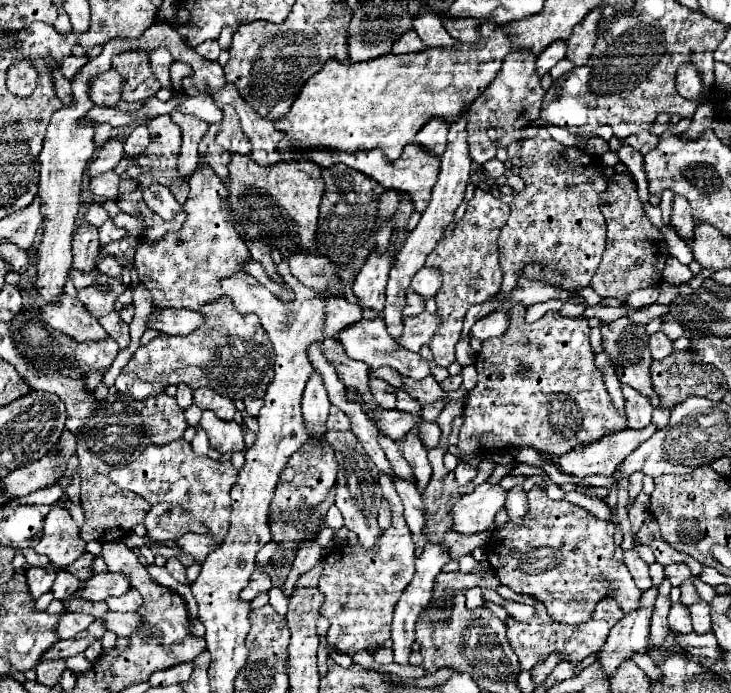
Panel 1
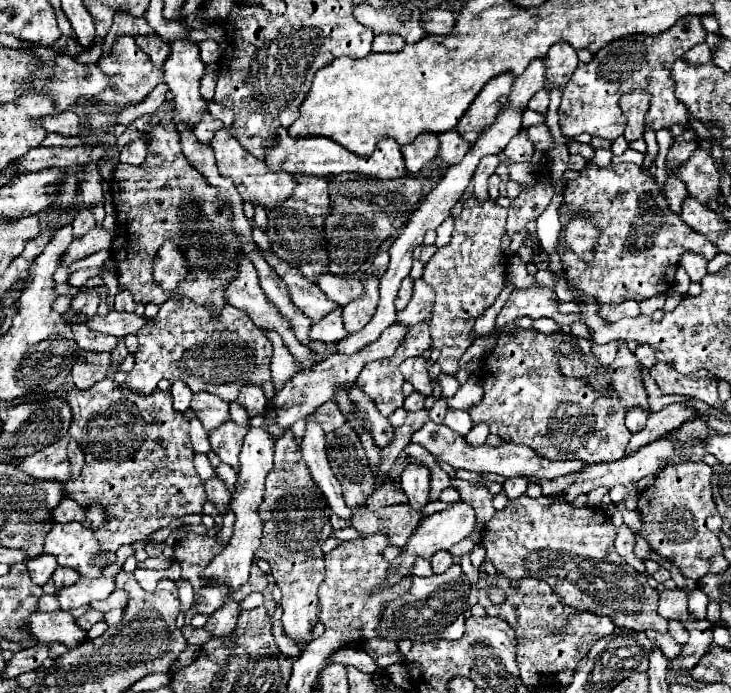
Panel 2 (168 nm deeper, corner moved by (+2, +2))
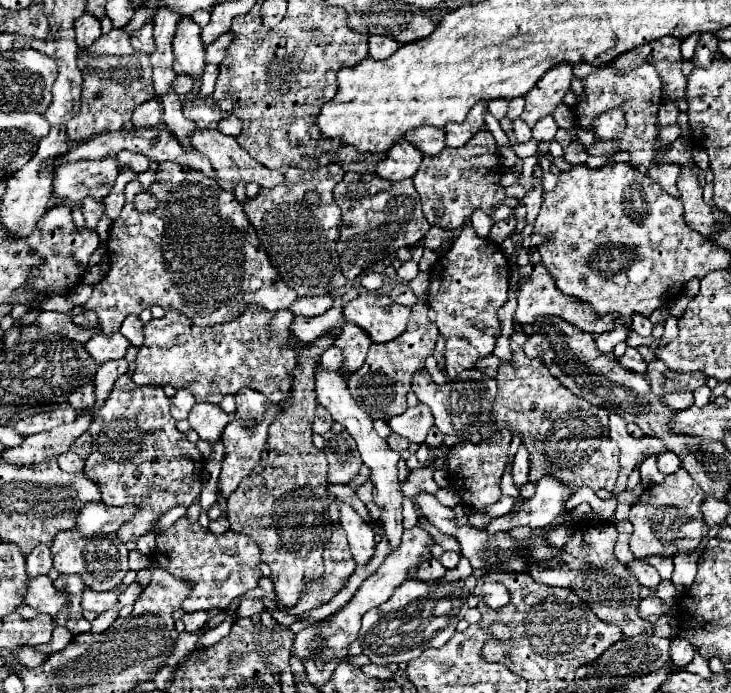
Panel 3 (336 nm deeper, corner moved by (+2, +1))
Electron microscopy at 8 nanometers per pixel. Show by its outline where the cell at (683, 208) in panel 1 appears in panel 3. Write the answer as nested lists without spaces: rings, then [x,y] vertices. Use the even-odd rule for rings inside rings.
[[[642,64],[640,68],[620,74],[610,66],[602,66],[598,70],[594,70],[592,74],[588,74],[584,80],[584,96],[576,106],[576,124],[584,130],[592,128],[592,120],[606,111],[613,108],[622,108],[624,116],[626,116],[626,130],[620,138],[612,138],[612,140],[600,140],[594,134],[594,144],[592,146],[584,146],[584,150],[590,156],[614,156],[618,152],[628,152],[630,154],[630,164],[640,168],[640,172],[644,172],[646,176],[650,176],[652,180],[656,180],[656,184],[662,186],[662,190],[670,196],[678,196],[678,188],[676,188],[676,180],[680,174],[680,166],[674,162],[656,162],[658,154],[664,154],[668,144],[658,148],[656,142],[660,138],[660,130],[658,130],[658,110],[662,104],[662,82],[660,76],[656,72],[656,68],[652,68],[652,64]]]

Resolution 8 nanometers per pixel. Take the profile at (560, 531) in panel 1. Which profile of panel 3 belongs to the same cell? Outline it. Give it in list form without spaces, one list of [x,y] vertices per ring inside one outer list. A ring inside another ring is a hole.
[[[600,524],[594,528],[576,526],[574,536],[570,538],[568,546],[564,550],[548,548],[544,542],[544,536],[540,536],[540,530],[522,526],[508,532],[510,536],[526,542],[528,546],[528,574],[536,582],[544,582],[548,586],[562,586],[576,592],[590,608],[592,612],[610,624],[620,626],[624,636],[636,636],[636,634],[652,634],[652,624],[644,622],[638,616],[638,604],[640,604],[640,584],[634,580],[634,576],[626,570],[624,564],[620,564],[614,556],[614,544],[616,544],[616,528],[614,524]]]

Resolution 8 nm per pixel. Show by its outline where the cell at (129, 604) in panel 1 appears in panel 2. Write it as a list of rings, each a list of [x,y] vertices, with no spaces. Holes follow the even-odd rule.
[[[116,589],[116,591],[114,591],[110,597],[106,597],[104,601],[90,603],[90,607],[96,609],[96,611],[106,613],[106,611],[112,611],[112,609],[124,609],[126,603],[128,603],[128,593],[126,593],[124,589]]]

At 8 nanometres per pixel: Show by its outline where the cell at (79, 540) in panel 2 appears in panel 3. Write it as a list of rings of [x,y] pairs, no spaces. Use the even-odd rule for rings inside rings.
[[[76,530],[60,532],[52,544],[54,568],[60,574],[78,574],[82,582],[96,592],[108,592],[122,584],[122,578],[128,572],[128,548],[126,544],[114,534],[96,534],[96,536],[82,536]]]

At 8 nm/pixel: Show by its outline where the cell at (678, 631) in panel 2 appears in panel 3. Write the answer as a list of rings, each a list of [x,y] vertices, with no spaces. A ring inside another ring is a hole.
[[[674,638],[670,642],[670,658],[672,658],[674,666],[678,666],[678,668],[690,664],[694,660],[692,644],[688,640],[684,640],[684,638]]]

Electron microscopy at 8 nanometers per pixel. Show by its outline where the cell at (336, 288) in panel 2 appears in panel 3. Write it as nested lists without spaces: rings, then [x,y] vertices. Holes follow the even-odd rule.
[[[360,294],[344,308],[344,318],[364,332],[374,344],[384,344],[398,338],[410,318],[412,310],[392,302],[386,294]]]

